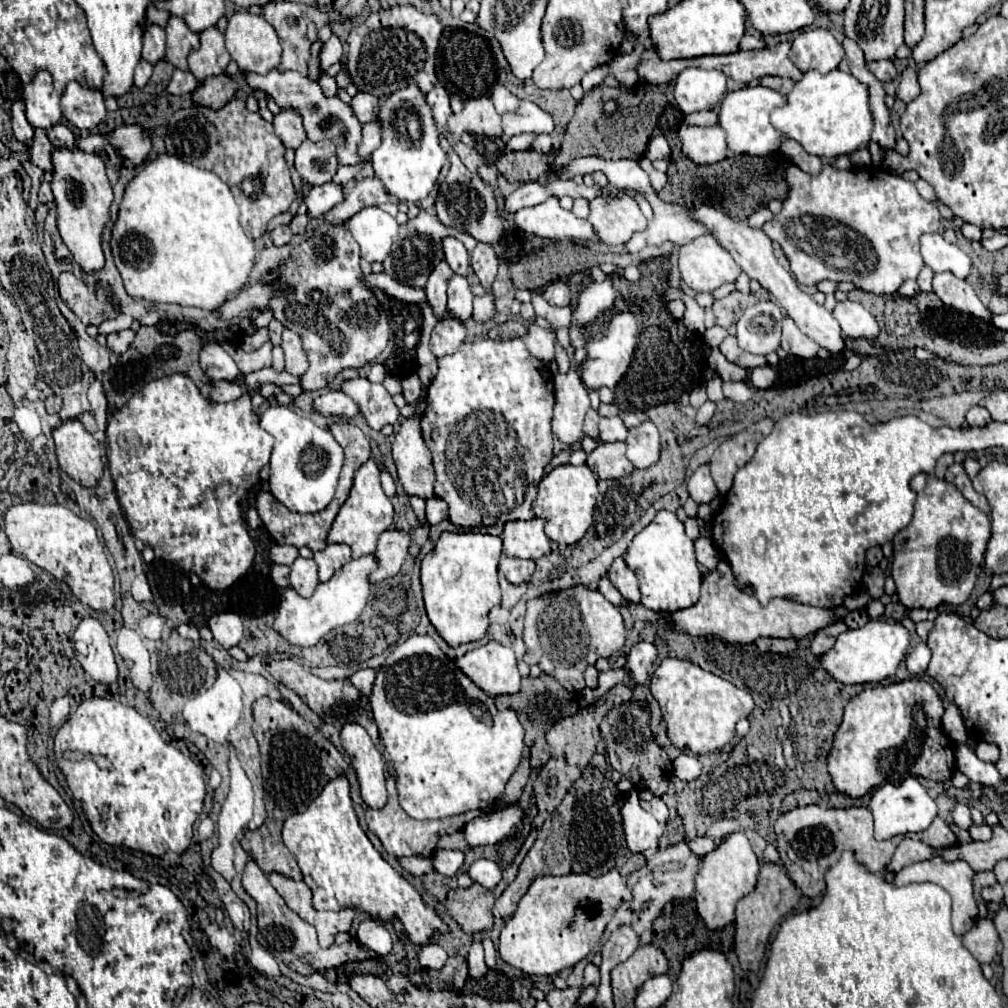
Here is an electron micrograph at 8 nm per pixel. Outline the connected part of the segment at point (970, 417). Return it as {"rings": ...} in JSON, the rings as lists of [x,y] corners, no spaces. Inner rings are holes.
{"rings":[[[972,407],[966,415],[966,421],[972,427],[982,427],[982,425],[988,425],[992,419],[990,419],[990,413],[984,407]]]}

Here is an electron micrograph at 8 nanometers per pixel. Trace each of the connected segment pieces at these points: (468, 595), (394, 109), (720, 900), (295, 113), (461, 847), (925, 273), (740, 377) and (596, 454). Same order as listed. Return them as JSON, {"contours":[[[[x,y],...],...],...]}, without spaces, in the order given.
{"contours":[[[[442,533],[436,547],[422,559],[422,591],[430,623],[450,645],[480,641],[486,637],[488,611],[500,603],[498,559],[502,539],[482,533]]],[[[416,85],[400,89],[398,93],[392,93],[384,105],[376,107],[376,115],[382,121],[382,145],[372,153],[376,175],[386,185],[388,193],[400,201],[418,203],[426,199],[446,165],[446,153],[440,149],[440,129],[424,101],[424,93]]],[[[728,833],[714,851],[702,857],[702,867],[696,875],[696,911],[708,929],[722,929],[734,921],[734,905],[756,885],[758,859],[744,833]]],[[[282,109],[278,115],[274,115],[272,123],[276,135],[284,141],[286,147],[296,149],[306,139],[306,131],[302,127],[302,117],[298,109]]],[[[458,831],[454,835],[446,835],[440,839],[438,843],[438,849],[452,849],[452,851],[468,851],[468,845],[466,845],[466,839],[464,839],[464,833]]],[[[924,265],[922,271],[920,271],[920,275],[918,275],[920,291],[932,291],[932,275],[934,275],[934,271],[928,265]]],[[[712,349],[710,357],[708,357],[708,365],[724,379],[724,381],[744,381],[748,377],[748,369],[730,363],[720,349]]],[[[620,441],[598,445],[598,449],[588,455],[586,465],[594,469],[600,479],[620,479],[634,471],[634,465],[626,457],[626,445]]]]}

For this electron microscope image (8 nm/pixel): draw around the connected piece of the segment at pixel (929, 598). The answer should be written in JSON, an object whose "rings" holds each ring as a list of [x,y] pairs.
{"rings":[[[918,473],[910,487],[916,491],[918,499],[914,503],[914,517],[910,525],[896,533],[894,545],[894,561],[892,561],[892,577],[896,581],[896,591],[900,603],[908,609],[938,609],[940,605],[962,605],[976,583],[980,563],[986,553],[986,545],[990,539],[990,517],[974,507],[954,485],[944,479],[936,479],[930,473]]]}

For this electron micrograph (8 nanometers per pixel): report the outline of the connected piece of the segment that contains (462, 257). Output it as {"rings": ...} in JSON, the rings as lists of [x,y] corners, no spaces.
{"rings":[[[448,237],[444,241],[444,259],[456,275],[468,277],[468,251],[458,239]]]}

